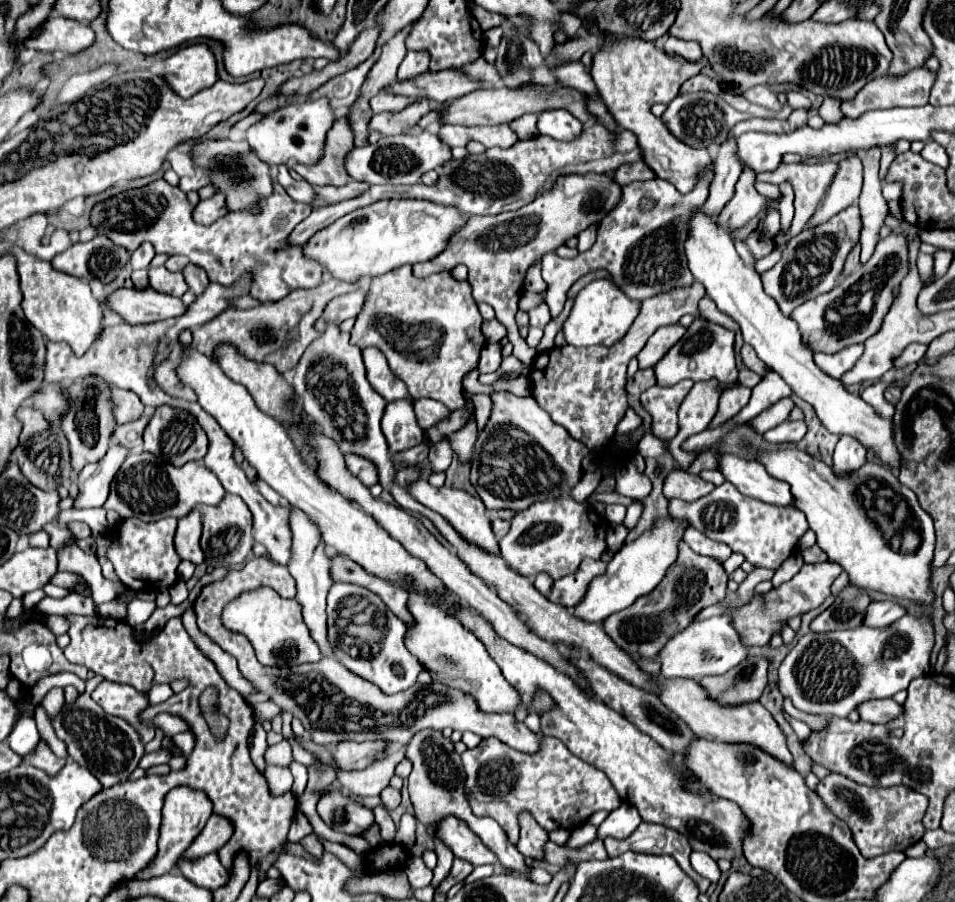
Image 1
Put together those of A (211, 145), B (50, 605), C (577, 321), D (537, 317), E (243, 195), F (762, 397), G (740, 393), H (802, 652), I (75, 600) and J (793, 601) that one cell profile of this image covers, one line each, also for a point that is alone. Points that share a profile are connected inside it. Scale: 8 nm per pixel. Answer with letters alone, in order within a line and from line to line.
A E
B I
C
D
F
G
H
J

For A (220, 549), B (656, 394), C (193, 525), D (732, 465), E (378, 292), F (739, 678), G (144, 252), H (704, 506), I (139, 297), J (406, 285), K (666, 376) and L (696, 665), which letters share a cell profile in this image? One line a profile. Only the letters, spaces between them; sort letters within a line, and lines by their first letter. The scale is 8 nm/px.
A
B
C
D
E J
F
G
H
I
K
L

